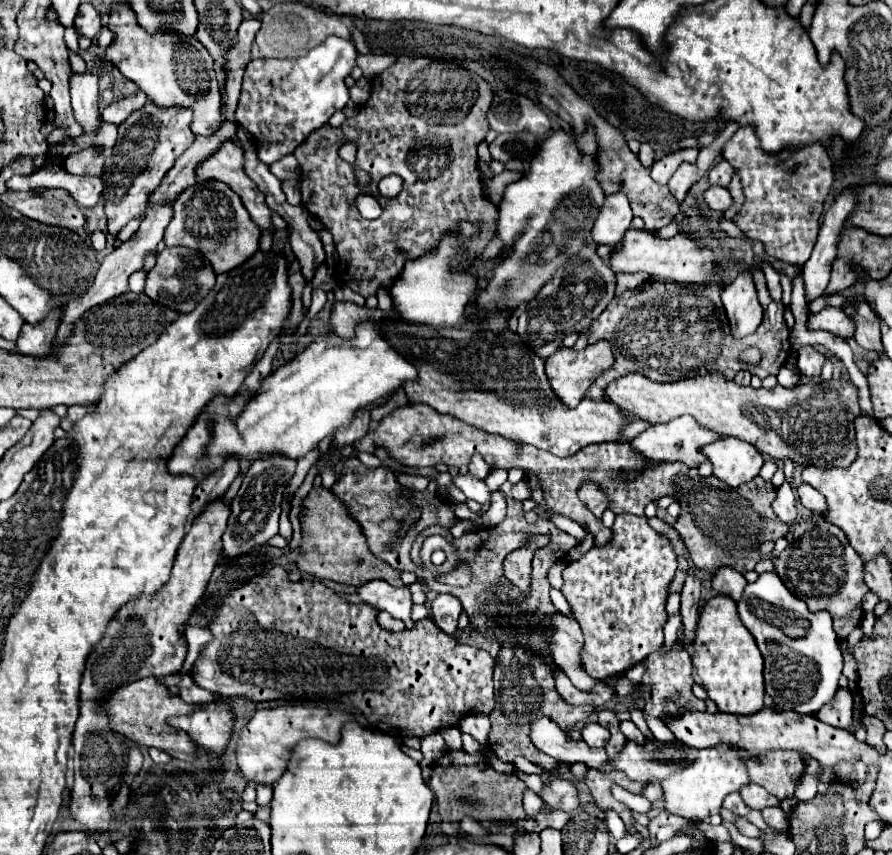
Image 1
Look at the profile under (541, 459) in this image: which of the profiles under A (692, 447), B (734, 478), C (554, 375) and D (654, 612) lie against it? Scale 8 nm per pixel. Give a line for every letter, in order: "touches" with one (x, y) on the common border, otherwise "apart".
A: touches (662, 461)
B: touches (731, 484)
C: apart
D: touches (609, 540)

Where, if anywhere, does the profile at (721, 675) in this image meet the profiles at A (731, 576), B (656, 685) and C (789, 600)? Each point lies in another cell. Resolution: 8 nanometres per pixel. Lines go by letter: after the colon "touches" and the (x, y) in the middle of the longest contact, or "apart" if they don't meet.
A: touches (728, 597)
B: touches (692, 669)
C: touches (755, 643)

